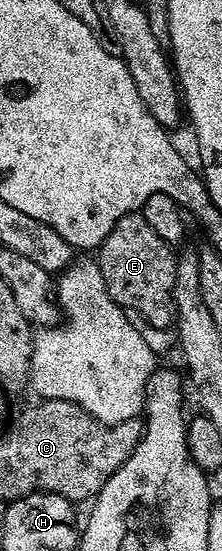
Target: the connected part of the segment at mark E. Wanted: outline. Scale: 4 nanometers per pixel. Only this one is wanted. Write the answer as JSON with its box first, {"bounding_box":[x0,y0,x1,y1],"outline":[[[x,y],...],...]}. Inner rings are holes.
{"bounding_box":[98,213,176,328],"outline":[[[140,213],[118,220],[98,248],[98,264],[109,297],[133,316],[141,315],[152,327],[171,328],[176,317],[176,259],[171,251],[169,244],[164,243],[158,233],[150,229],[150,225],[146,225]]]}

